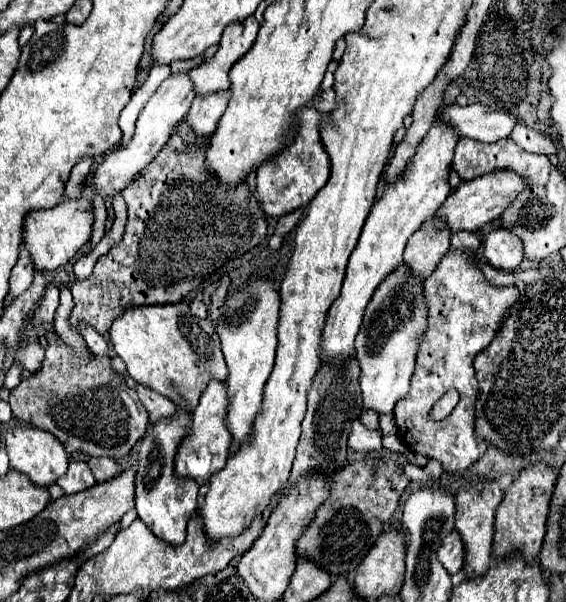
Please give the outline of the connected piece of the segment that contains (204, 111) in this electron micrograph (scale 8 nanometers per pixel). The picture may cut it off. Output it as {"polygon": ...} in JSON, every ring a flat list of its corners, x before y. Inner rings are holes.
{"polygon":[[226,91,226,93,214,93,214,95,194,99,186,115,186,123,190,125,194,135,210,137,214,133,214,127,228,105,228,97,230,93]]}

